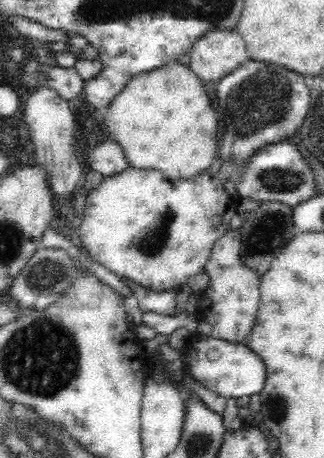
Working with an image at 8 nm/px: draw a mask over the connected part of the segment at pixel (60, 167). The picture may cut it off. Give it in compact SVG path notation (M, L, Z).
M42 87L34 90L26 101L23 115L29 129L30 144L35 148L35 163L44 168L48 188L58 199L75 193L87 169L80 162L79 154L75 153L76 130L70 103L62 99L56 91Z

